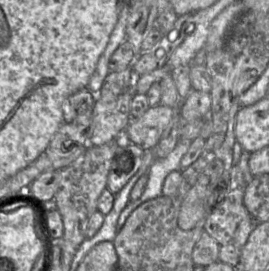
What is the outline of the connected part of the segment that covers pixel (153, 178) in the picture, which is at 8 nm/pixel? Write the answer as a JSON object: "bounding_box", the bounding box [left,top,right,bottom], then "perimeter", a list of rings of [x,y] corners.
{"bounding_box":[117,140,192,229],"perimeter":[[[179,140],[173,150],[161,159],[156,159],[147,172],[148,182],[141,195],[135,201],[130,202],[121,212],[117,227],[120,229],[130,214],[142,203],[162,196],[162,187],[165,178],[172,171],[180,169],[183,156],[188,151],[192,140]]]}

